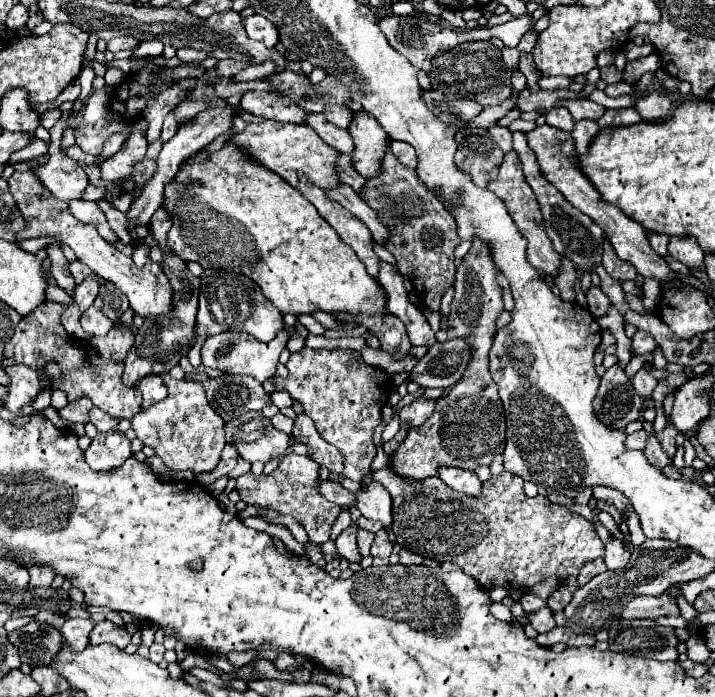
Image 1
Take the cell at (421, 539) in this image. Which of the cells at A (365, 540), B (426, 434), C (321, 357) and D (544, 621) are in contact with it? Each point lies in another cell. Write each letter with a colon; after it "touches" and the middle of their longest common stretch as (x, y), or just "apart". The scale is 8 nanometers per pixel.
A: apart
B: touches (407, 479)
C: touches (365, 475)
D: touches (550, 608)

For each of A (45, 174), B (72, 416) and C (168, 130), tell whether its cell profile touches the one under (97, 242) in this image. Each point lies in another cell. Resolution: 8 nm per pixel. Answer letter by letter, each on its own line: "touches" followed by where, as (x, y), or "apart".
A: touches (46, 187)
B: apart
C: apart

